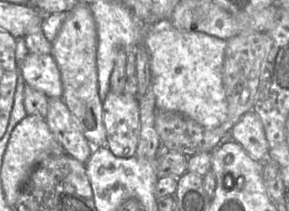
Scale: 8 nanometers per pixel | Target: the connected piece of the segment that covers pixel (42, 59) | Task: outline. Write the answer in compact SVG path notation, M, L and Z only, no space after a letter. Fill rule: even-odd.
M29 53L19 70L26 85L43 92L48 98L62 97L62 81L58 66L52 54Z

